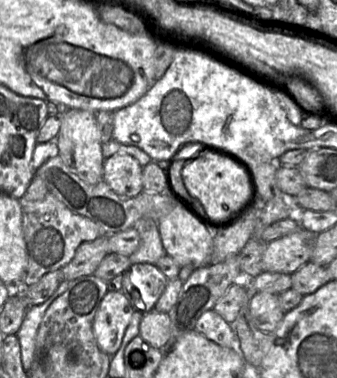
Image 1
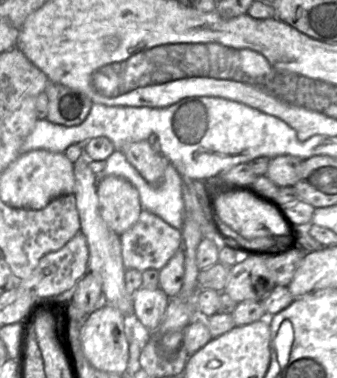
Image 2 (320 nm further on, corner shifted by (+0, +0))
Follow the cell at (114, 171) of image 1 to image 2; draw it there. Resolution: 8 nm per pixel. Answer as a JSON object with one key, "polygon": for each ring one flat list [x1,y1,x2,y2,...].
{"polygon":[[107,176,97,184,99,212,105,223,117,235,129,230,142,211,137,189,127,180]]}

